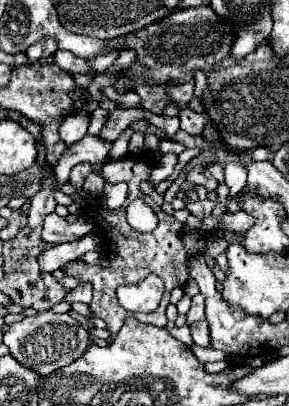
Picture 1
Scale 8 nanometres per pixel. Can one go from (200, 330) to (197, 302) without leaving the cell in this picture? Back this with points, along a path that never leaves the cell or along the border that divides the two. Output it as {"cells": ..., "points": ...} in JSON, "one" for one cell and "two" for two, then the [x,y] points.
{"cells":"two","points":[[189,326],[193,325],[194,323],[206,320]]}

